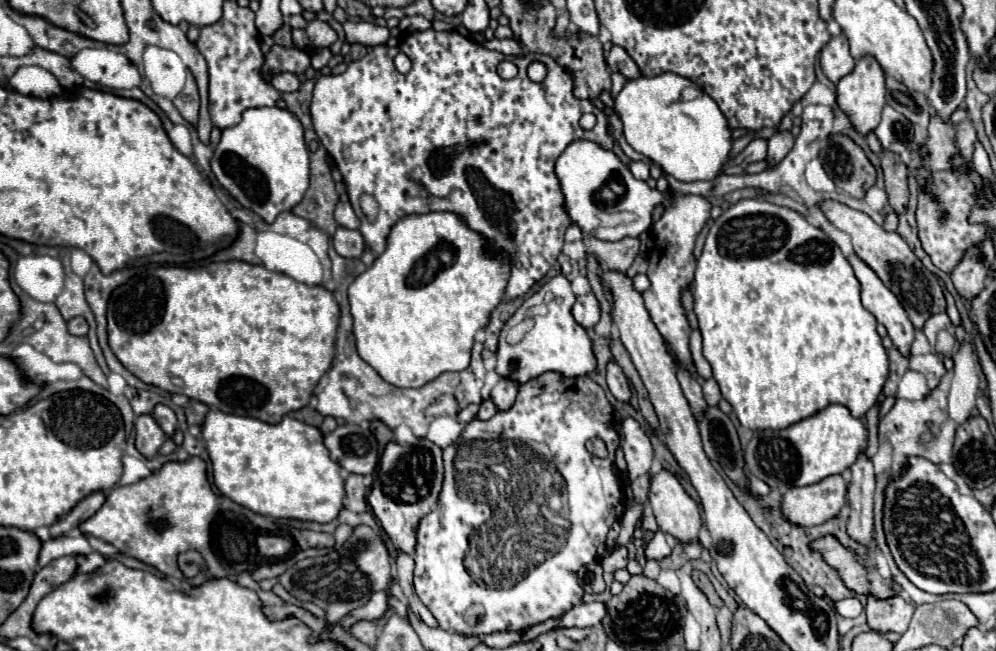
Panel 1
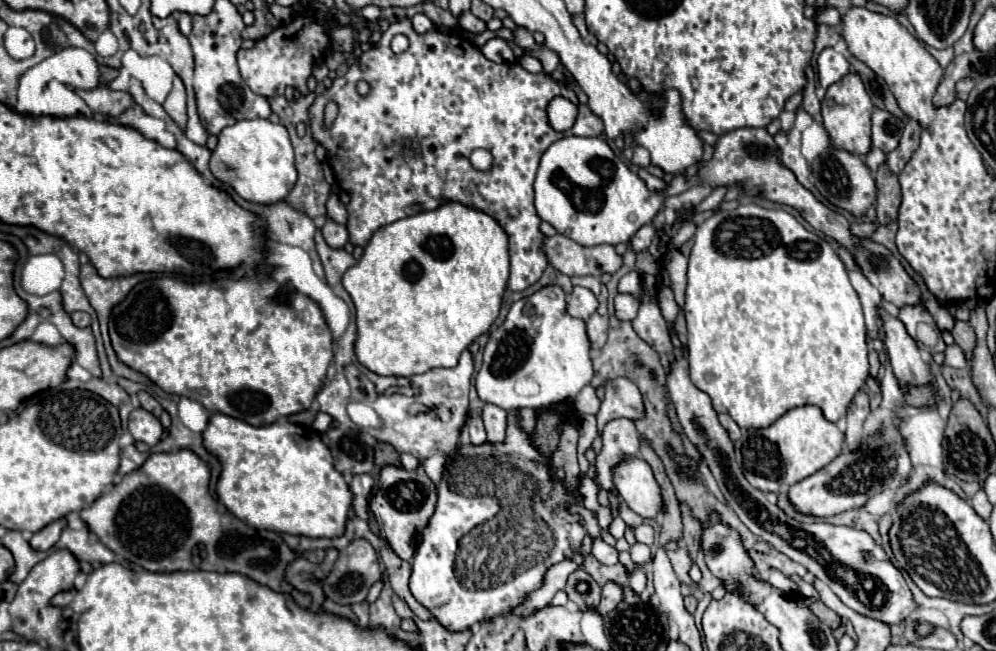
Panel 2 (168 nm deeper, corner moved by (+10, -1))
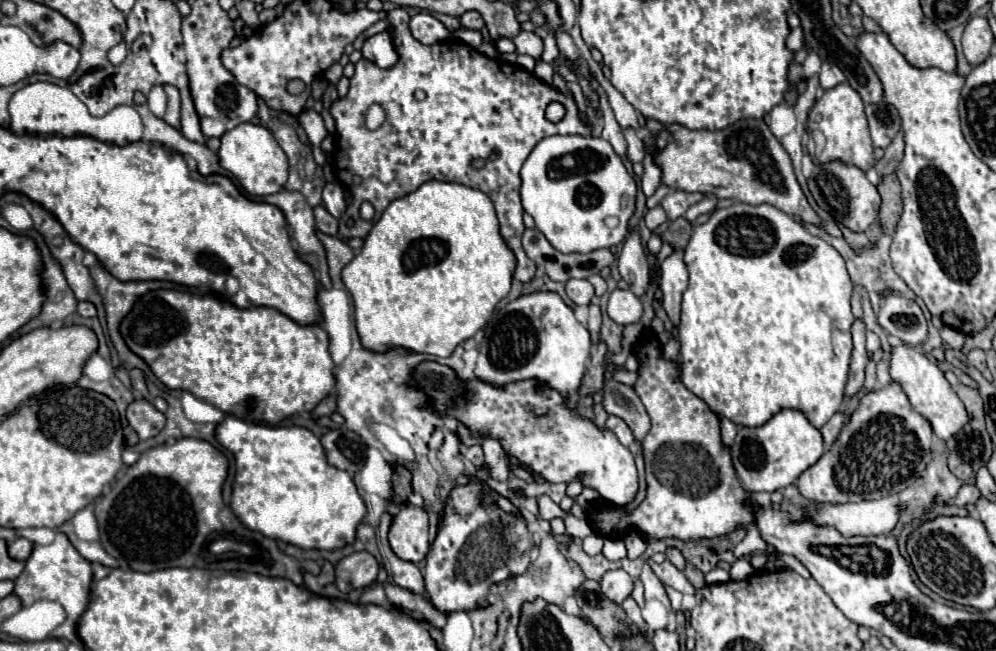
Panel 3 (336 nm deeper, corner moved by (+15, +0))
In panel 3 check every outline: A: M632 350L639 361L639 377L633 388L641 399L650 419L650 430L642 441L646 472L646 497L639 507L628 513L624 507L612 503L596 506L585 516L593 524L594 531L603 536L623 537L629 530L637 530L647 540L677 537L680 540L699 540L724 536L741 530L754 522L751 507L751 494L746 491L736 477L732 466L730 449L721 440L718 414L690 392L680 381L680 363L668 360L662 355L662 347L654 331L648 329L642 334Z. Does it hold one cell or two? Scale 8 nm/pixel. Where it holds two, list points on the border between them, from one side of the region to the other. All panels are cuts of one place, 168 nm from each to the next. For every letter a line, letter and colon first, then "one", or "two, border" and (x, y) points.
A: one

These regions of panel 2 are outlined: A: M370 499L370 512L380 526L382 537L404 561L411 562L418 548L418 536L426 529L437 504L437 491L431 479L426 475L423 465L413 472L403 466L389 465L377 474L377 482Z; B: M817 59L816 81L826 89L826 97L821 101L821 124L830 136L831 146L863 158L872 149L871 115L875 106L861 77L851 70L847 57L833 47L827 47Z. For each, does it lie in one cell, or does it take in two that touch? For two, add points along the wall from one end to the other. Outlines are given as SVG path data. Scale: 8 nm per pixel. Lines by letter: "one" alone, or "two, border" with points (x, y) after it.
A: one
B: two, border (851, 71), (834, 82), (827, 90)

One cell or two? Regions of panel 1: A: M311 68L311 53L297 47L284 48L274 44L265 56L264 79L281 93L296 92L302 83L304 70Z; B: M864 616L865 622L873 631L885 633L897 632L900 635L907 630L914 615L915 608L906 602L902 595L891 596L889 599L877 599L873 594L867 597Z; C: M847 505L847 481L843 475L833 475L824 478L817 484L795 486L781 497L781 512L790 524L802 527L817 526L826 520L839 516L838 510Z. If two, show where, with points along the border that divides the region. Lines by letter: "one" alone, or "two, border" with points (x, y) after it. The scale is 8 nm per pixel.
A: two, border (301, 76), (292, 71), (279, 71), (270, 78), (271, 82)
B: one
C: one

